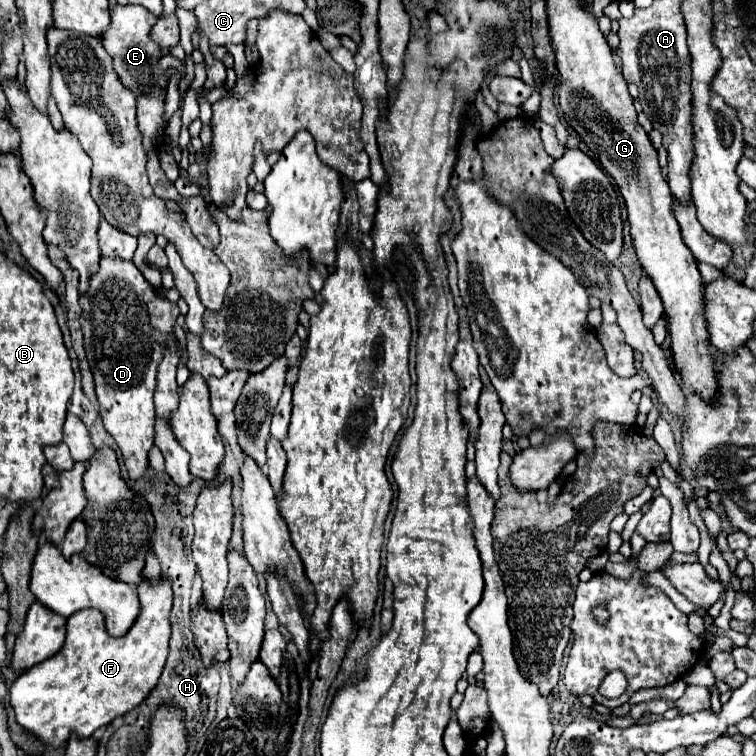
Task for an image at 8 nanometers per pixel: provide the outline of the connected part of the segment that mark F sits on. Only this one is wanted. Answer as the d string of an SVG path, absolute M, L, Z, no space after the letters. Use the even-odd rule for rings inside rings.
M162 578L158 584L140 582L138 598L142 604L142 612L136 618L134 626L128 630L128 634L122 638L110 638L106 634L104 618L98 610L90 610L90 608L80 610L78 614L72 614L68 620L64 620L62 616L52 614L46 606L40 606L40 602L34 602L30 606L24 628L20 630L16 638L12 660L10 660L10 668L14 674L24 672L10 686L10 706L14 708L16 722L28 732L36 734L36 738L40 738L42 744L60 748L62 744L68 742L70 734L76 734L78 738L90 738L98 728L108 726L114 718L124 716L126 712L136 708L156 686L168 656L170 610L172 610L170 580Z

